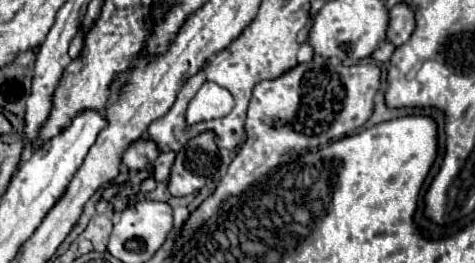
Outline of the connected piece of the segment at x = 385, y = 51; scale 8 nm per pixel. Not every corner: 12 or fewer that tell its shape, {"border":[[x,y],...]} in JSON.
{"border":[[382,42],[372,54],[374,60],[386,62],[392,58],[396,46]]}

